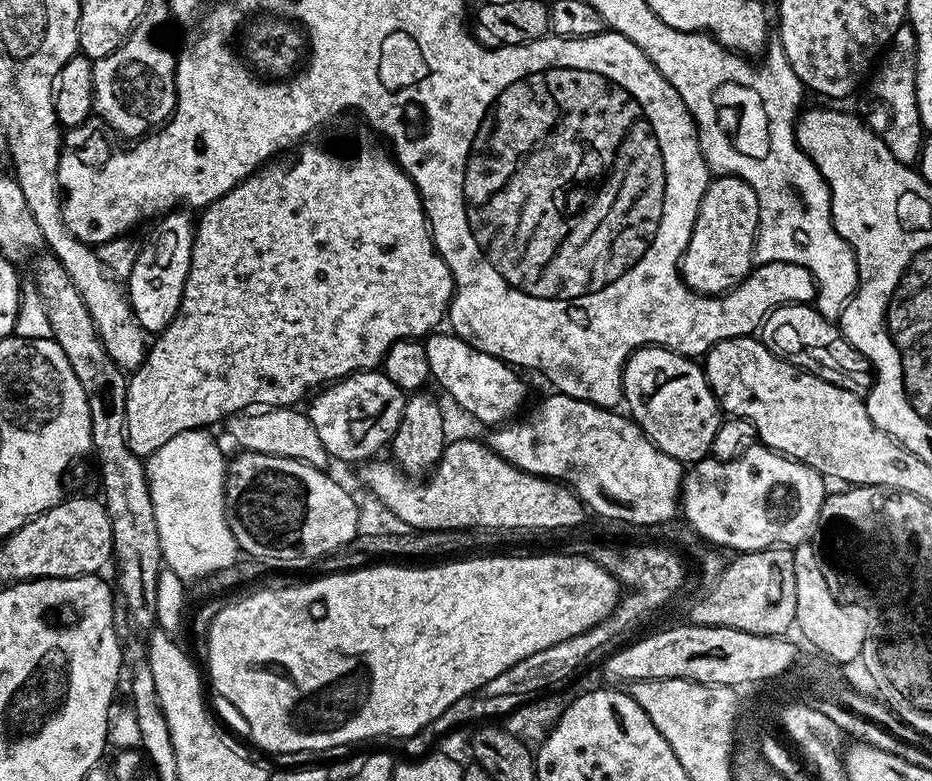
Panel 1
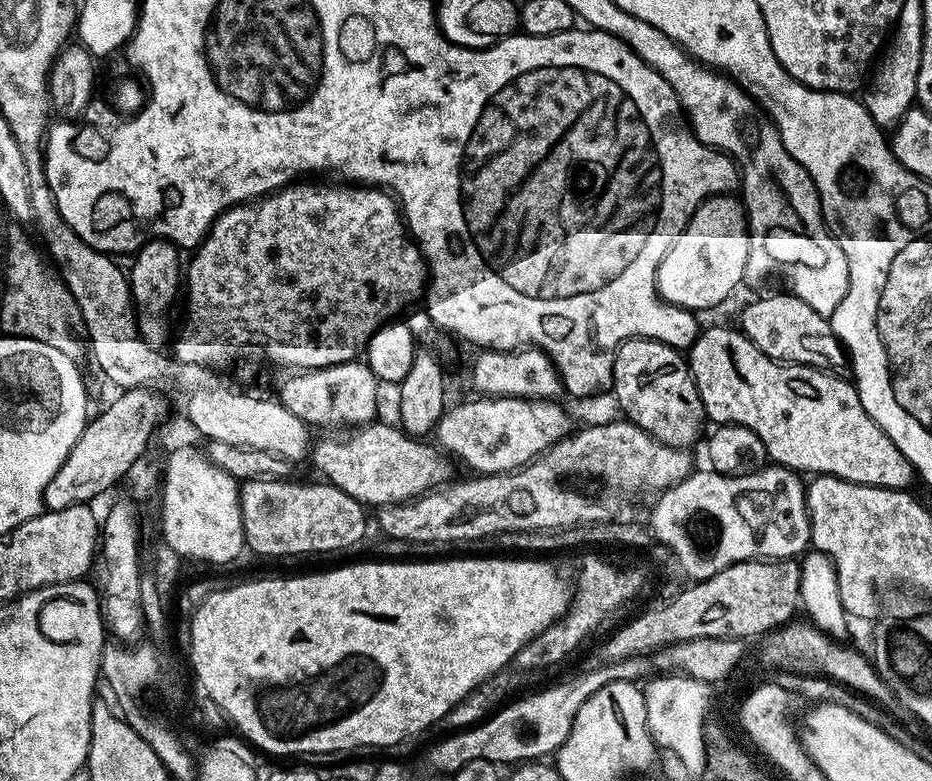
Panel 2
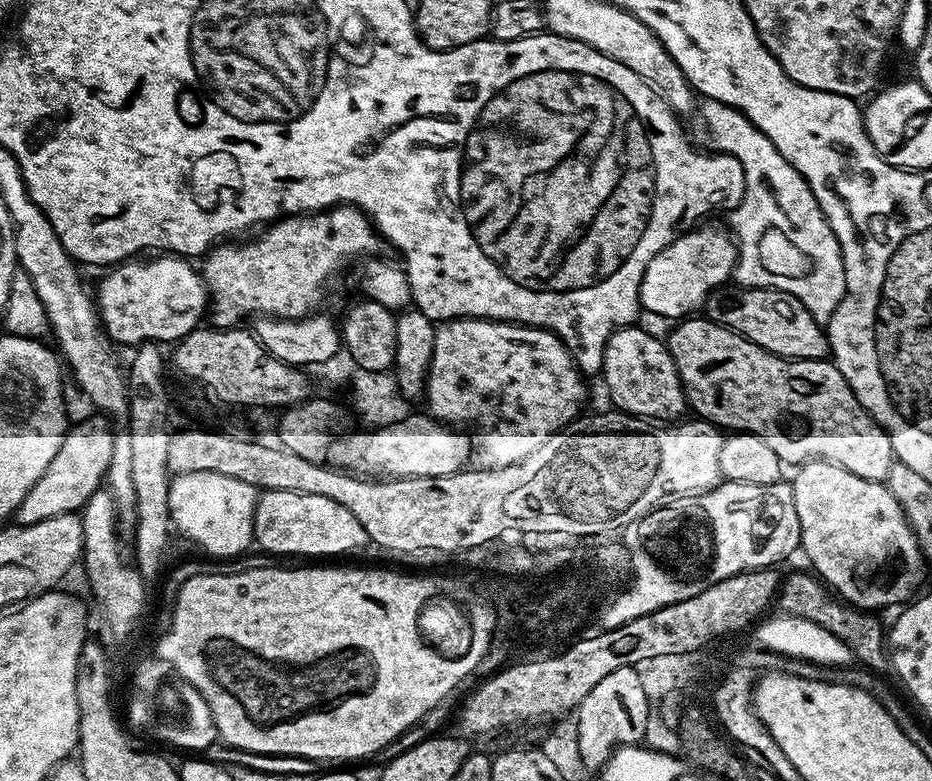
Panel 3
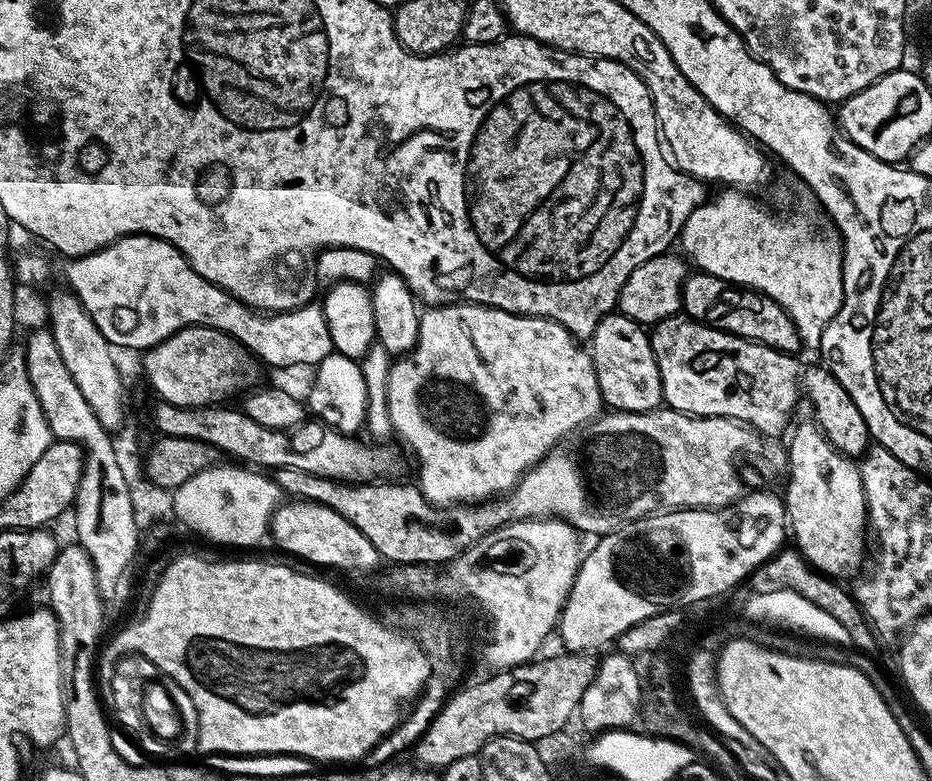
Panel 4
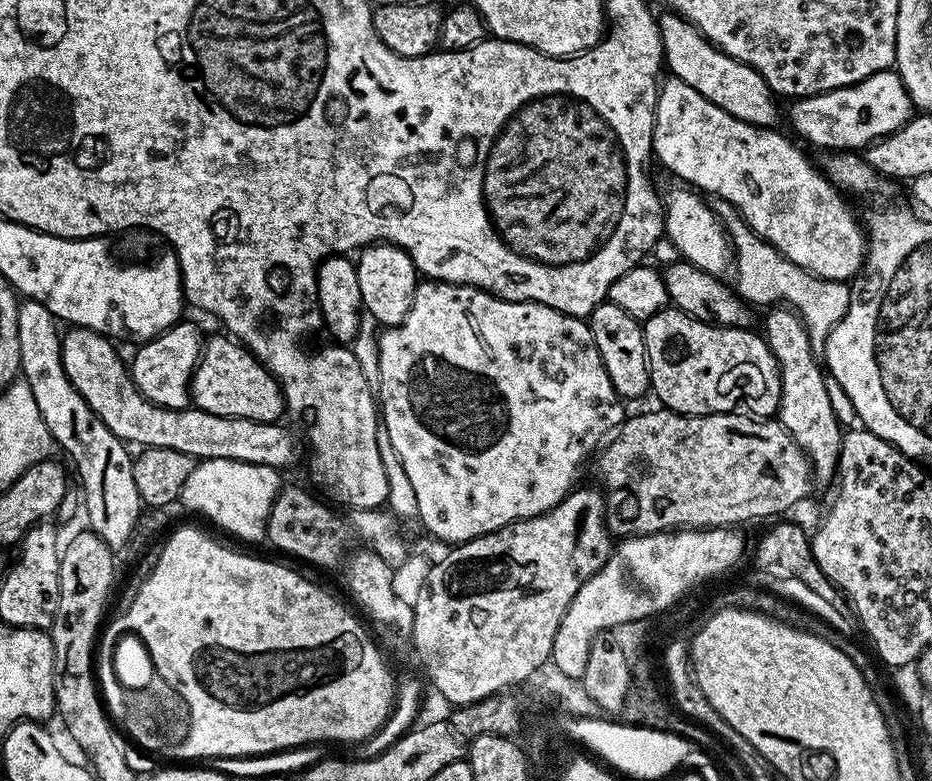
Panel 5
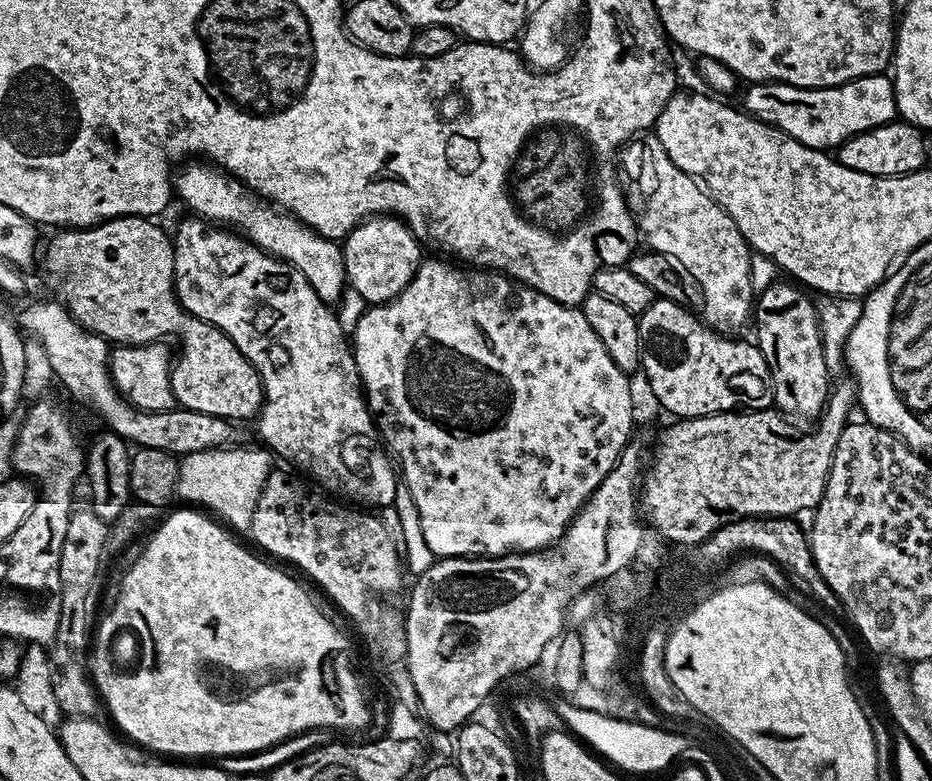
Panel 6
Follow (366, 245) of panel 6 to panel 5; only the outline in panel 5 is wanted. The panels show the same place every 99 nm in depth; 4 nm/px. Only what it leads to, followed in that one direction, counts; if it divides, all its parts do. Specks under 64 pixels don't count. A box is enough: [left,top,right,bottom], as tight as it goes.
[355,242,418,326]

